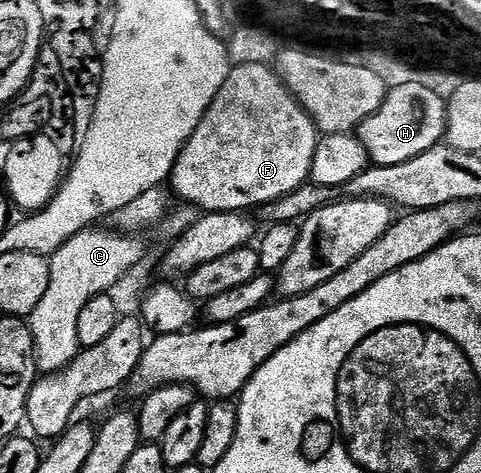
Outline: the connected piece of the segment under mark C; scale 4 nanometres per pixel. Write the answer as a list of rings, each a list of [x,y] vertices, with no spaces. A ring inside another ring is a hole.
[[[103,228],[82,230],[81,233],[72,236],[68,242],[61,244],[61,248],[57,248],[55,254],[50,255],[49,288],[45,291],[45,296],[41,296],[41,304],[37,304],[37,308],[33,308],[33,312],[29,315],[31,335],[35,341],[35,360],[40,375],[56,374],[58,370],[64,370],[79,355],[81,347],[77,334],[77,322],[85,306],[94,297],[114,291],[114,286],[147,254],[142,237],[116,232],[111,228],[99,229]]]

